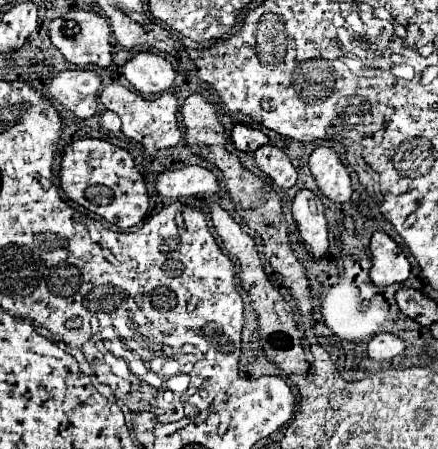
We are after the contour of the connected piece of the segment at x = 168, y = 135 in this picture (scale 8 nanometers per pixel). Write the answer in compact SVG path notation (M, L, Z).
M109 83L99 93L99 101L121 117L123 135L131 141L137 141L145 150L146 157L155 157L160 149L175 147L181 141L181 131L177 127L177 97L173 93L163 93L161 97L151 101L151 99L143 99L133 91L127 91L125 85Z

